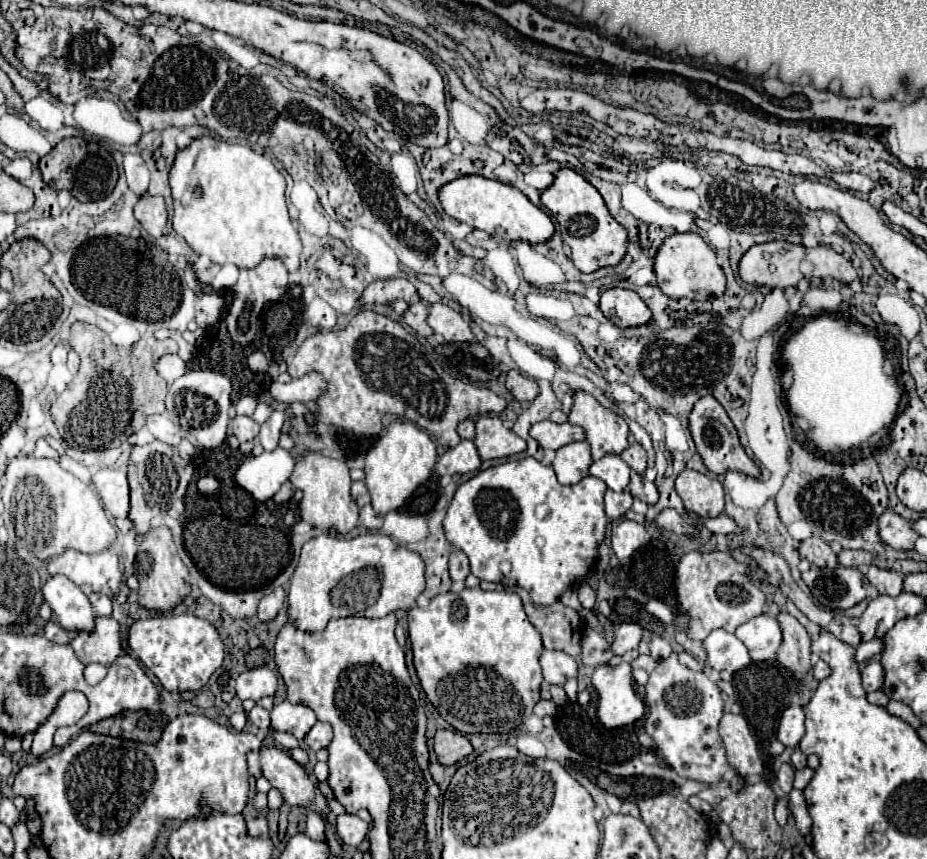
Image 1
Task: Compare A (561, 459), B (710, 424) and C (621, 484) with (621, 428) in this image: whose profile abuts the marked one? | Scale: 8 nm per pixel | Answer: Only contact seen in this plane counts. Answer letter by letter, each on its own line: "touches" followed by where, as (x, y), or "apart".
A: touches (590, 448)
B: apart
C: touches (606, 455)

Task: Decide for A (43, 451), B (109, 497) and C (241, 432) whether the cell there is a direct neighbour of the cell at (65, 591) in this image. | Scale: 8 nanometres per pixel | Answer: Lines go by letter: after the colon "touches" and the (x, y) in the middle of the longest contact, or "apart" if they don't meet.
A: apart
B: apart
C: apart

